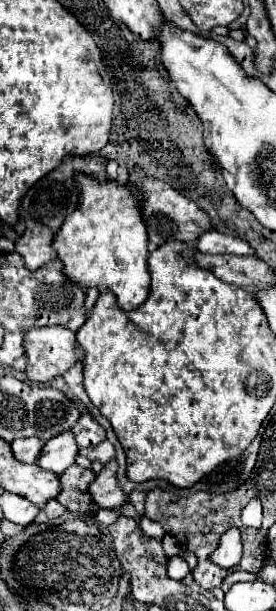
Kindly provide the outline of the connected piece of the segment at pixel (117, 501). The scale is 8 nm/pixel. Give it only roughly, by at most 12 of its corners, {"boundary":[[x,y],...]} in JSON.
{"boundary":[[109,461],[91,487],[99,507],[121,507],[129,495],[119,489],[117,461]]}

